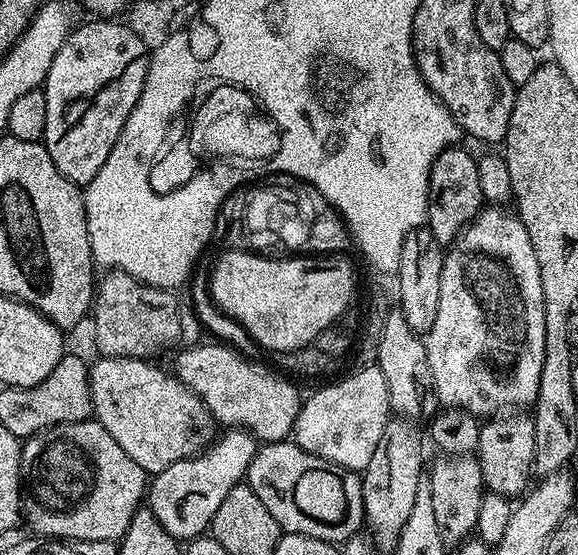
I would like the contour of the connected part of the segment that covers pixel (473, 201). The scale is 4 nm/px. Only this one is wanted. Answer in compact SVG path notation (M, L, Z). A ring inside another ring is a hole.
M461 147L444 148L439 158L435 158L429 175L429 205L425 224L442 246L452 244L454 238L480 214L486 203L483 190L479 190L477 156Z

